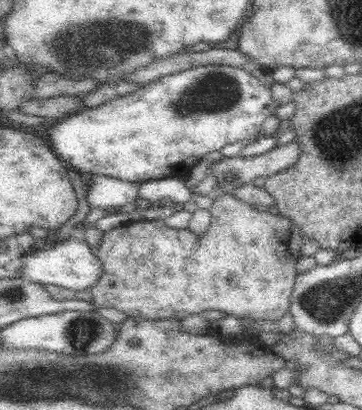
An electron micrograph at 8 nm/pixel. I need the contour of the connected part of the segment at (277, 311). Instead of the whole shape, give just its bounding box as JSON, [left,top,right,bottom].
[48,192,307,321]

